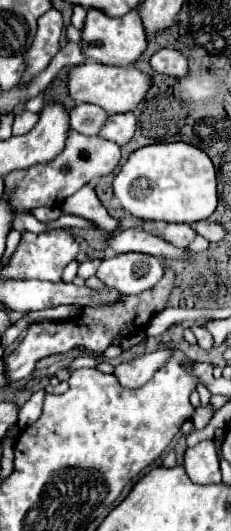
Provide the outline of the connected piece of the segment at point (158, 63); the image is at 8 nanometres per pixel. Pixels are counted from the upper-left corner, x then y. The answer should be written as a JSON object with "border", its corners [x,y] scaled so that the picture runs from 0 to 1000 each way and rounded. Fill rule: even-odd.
{"border":[[[688,92],[645,119],[654,130],[697,141],[740,141],[740,145],[810,141],[810,111],[758,92]]]}

